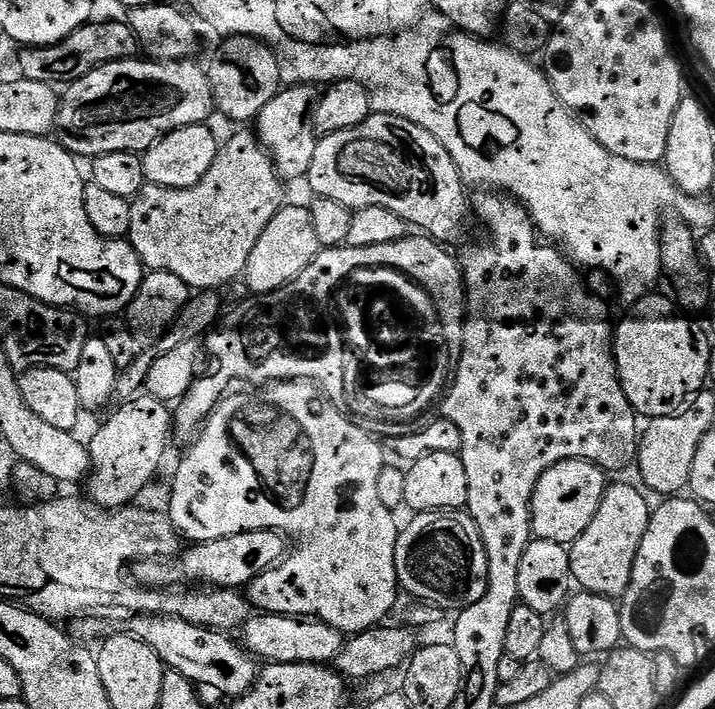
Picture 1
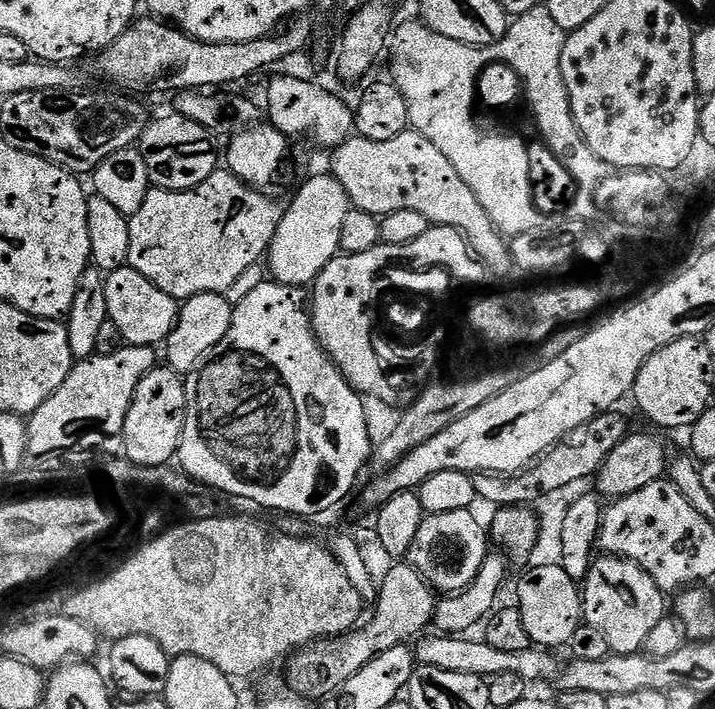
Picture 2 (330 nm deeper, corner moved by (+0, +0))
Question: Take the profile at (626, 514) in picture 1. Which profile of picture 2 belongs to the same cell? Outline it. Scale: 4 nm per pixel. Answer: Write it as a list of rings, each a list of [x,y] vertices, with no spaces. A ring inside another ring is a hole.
[[[601,555],[593,559],[588,577],[582,582],[584,602],[583,623],[594,626],[610,642],[610,650],[618,656],[640,652],[647,645],[650,630],[658,626],[666,615],[666,593],[642,566],[620,556]]]

